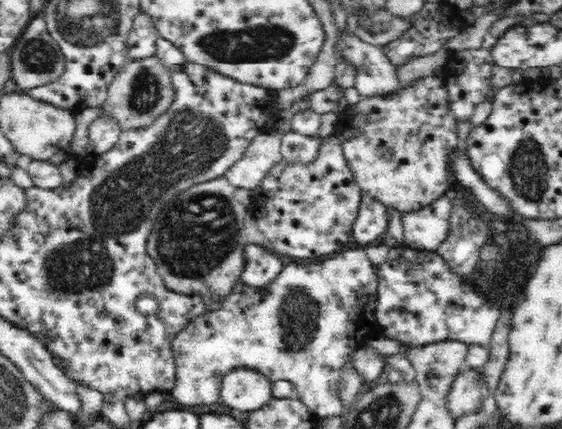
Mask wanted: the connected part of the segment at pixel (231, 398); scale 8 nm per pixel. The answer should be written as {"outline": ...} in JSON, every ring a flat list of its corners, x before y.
{"outline":[[236,367,222,377,219,397,242,412,260,409,272,397,271,381,251,368]]}

